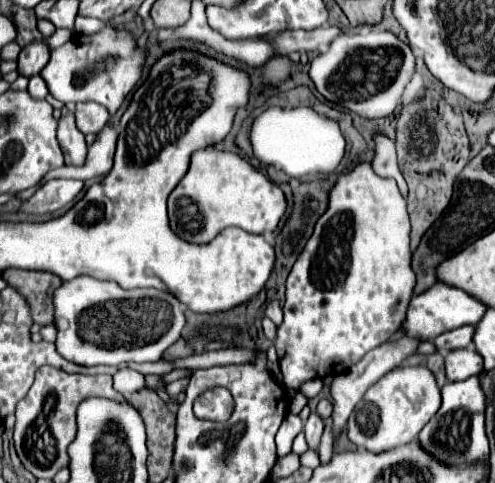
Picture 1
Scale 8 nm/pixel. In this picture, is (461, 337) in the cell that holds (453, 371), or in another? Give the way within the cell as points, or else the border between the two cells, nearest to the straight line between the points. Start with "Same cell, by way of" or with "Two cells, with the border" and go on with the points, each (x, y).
Two cells, with the border (445, 355), (448, 352), (456, 351), (457, 349), (468, 349), (473, 347)

